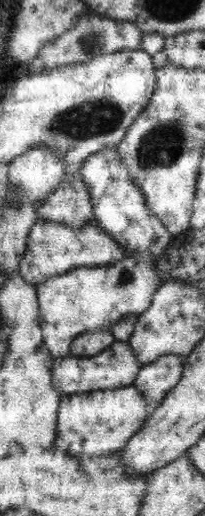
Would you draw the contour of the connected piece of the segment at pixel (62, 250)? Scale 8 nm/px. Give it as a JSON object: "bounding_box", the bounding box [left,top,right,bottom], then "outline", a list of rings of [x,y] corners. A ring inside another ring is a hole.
{"bounding_box":[17,217,124,285],"outline":[[[40,217],[29,233],[27,247],[18,265],[17,273],[27,283],[36,285],[75,268],[104,266],[124,258],[119,242],[106,235],[96,219],[82,226],[78,229]]]}

